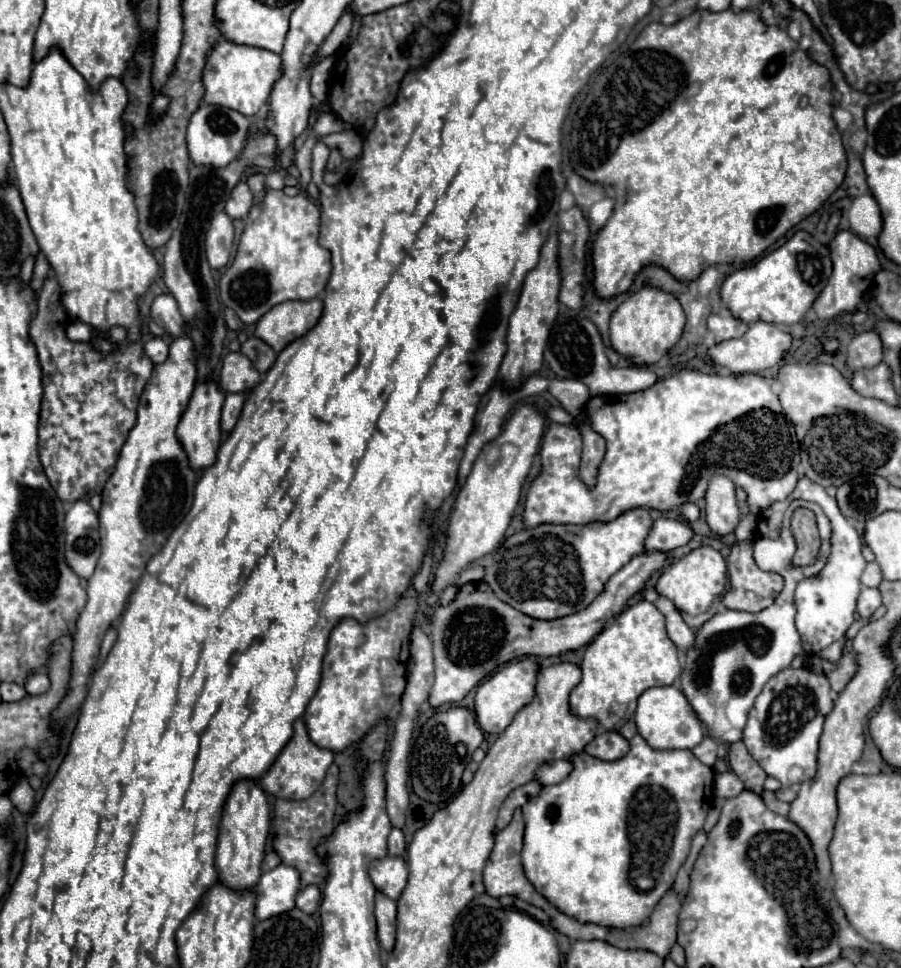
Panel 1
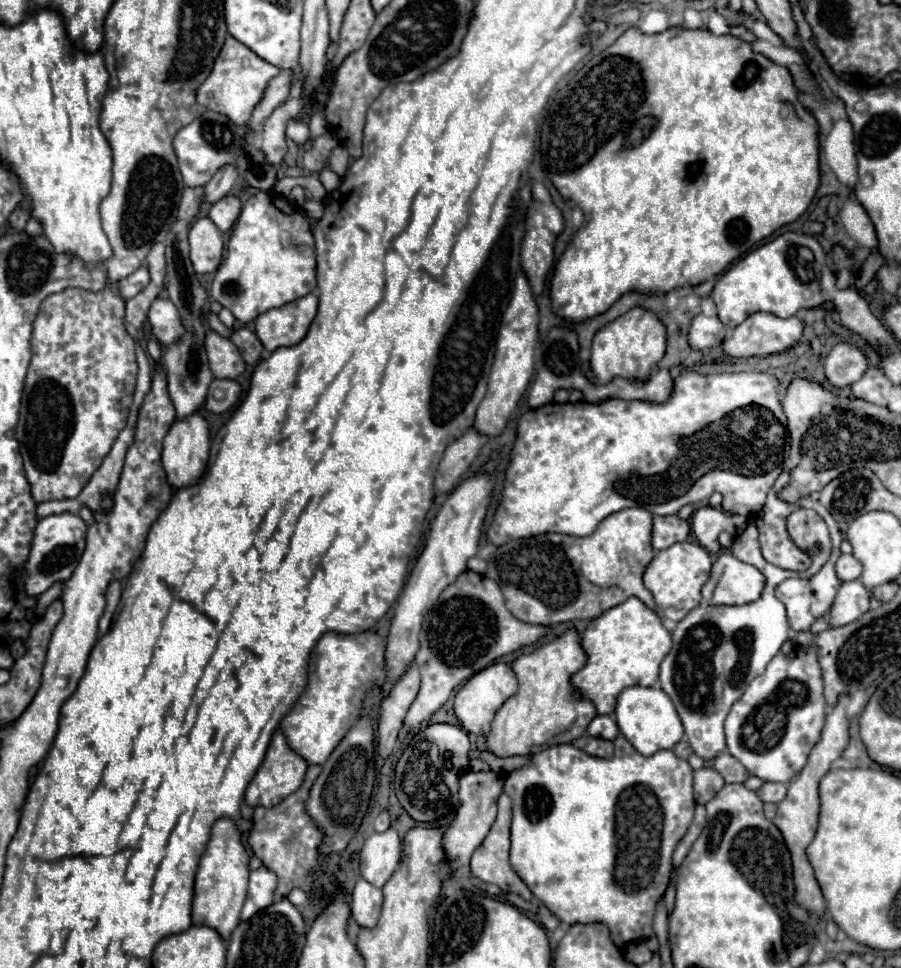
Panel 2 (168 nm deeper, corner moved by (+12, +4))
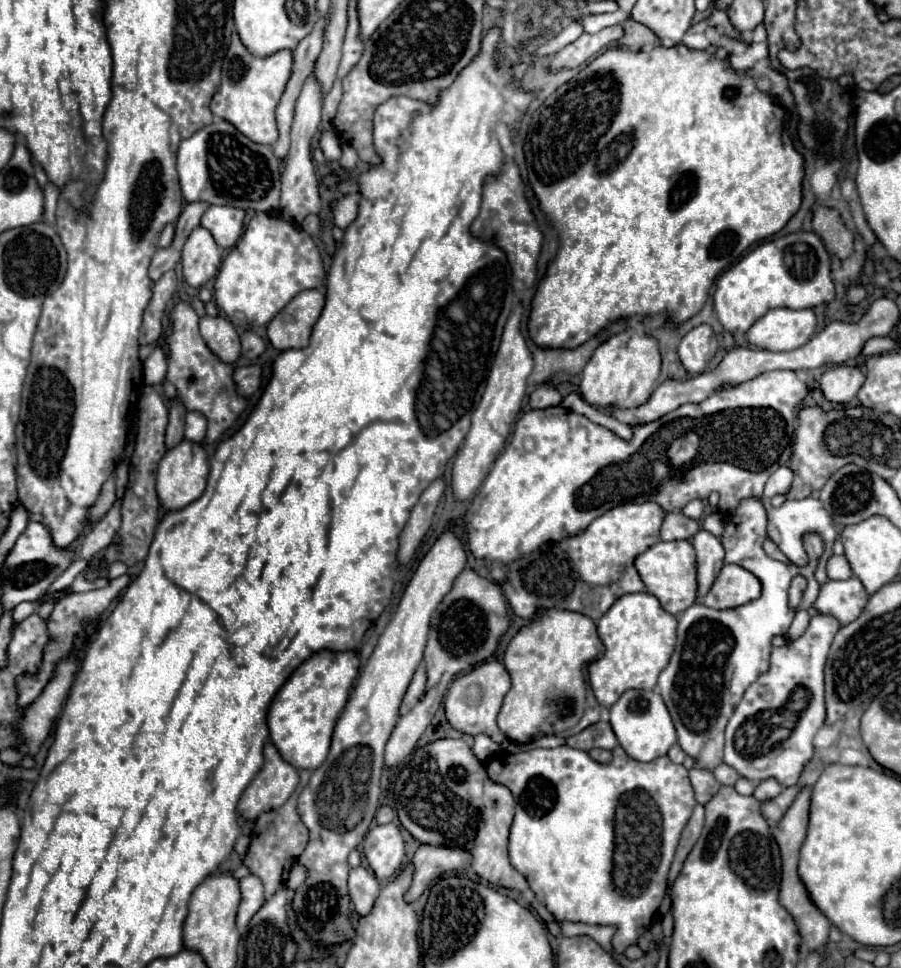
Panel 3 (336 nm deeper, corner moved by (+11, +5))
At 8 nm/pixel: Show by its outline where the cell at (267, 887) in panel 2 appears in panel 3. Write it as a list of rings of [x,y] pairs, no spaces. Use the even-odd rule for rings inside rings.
[[[247,875],[239,879],[239,889],[241,889],[241,903],[237,911],[237,927],[243,929],[251,921],[251,917],[259,911],[263,905],[263,883],[255,875]]]

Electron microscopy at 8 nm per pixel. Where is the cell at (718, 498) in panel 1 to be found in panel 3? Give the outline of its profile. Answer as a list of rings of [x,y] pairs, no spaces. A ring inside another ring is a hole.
[[[699,529],[699,533],[693,537],[693,547],[697,553],[697,599],[701,601],[711,589],[711,583],[715,583],[715,575],[719,575],[723,567],[725,551],[721,541],[705,529]]]

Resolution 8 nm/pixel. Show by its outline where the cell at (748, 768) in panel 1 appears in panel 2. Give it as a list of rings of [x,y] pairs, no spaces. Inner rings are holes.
[[[720,752],[714,758],[714,768],[724,776],[726,782],[746,782],[750,776],[750,772],[746,772],[746,768],[742,768],[742,764],[730,756],[730,752]]]

